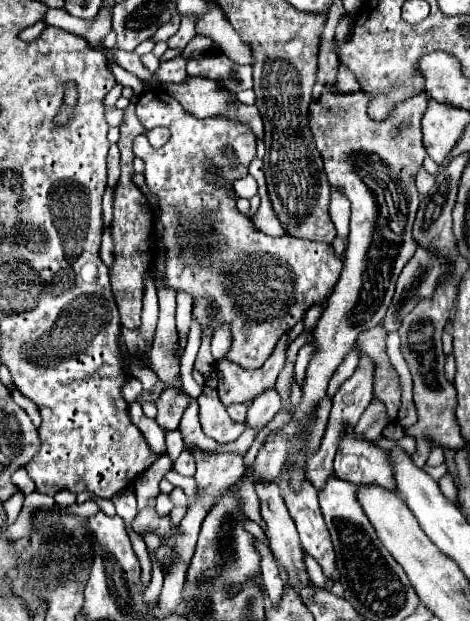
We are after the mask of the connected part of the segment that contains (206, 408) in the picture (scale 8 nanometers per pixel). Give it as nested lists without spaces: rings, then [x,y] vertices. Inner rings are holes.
[[[204,386],[204,390],[197,398],[200,413],[200,423],[204,427],[204,433],[208,437],[216,439],[218,443],[234,441],[242,435],[246,429],[244,423],[236,423],[228,417],[224,405],[220,403],[220,397],[216,389]]]

